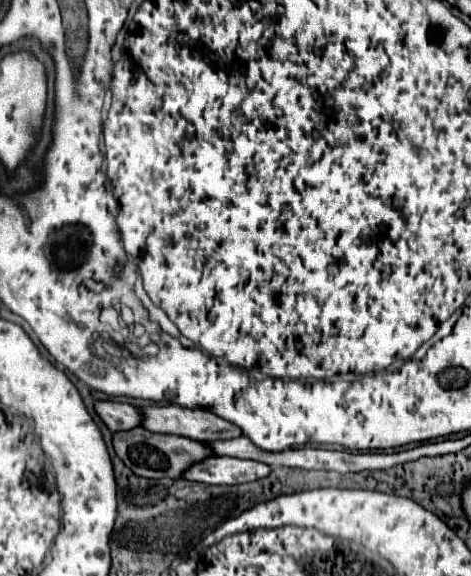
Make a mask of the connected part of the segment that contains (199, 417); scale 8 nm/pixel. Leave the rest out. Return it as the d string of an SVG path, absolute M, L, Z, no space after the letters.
M160 404L142 408L144 410L144 428L160 434L176 434L186 436L200 442L216 442L230 440L242 436L242 430L202 408L184 408L172 404Z

